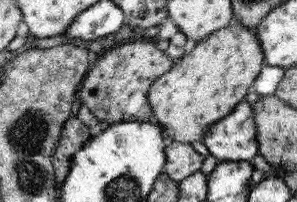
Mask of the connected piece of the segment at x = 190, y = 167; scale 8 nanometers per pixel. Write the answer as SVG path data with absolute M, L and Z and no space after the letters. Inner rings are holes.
M169 141L166 145L164 173L179 183L199 171L204 158L193 149L191 143Z

